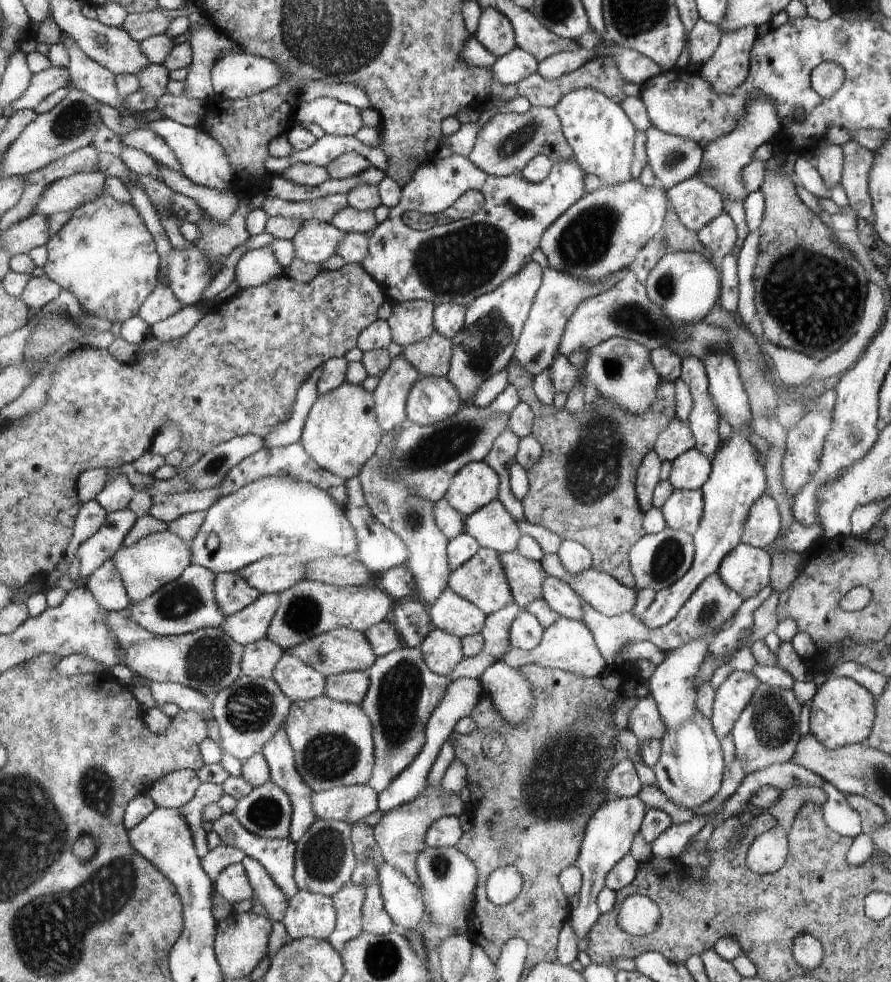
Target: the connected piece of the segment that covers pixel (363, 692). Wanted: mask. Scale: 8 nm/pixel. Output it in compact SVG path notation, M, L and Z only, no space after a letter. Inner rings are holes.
M368 671L348 672L326 677L325 696L337 702L361 704L368 695L371 680Z

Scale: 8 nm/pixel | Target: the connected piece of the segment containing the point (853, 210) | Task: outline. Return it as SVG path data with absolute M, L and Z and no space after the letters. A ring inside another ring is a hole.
M846 141L839 148L843 155L839 184L847 197L848 210L856 219L870 221L873 212L869 204L867 176L873 162L873 152L865 150L855 141Z

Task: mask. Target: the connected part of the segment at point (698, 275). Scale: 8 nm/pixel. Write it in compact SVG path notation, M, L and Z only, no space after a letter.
M669 251L651 270L646 282L649 298L673 322L701 321L716 305L720 296L720 269L717 262L699 256L697 252Z

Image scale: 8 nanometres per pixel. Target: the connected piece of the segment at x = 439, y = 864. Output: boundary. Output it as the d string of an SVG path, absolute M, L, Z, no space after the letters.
M429 847L417 859L417 872L421 876L426 908L433 922L453 928L457 935L470 935L472 915L467 912L467 904L473 899L473 892L480 882L480 872L473 859L457 847Z

